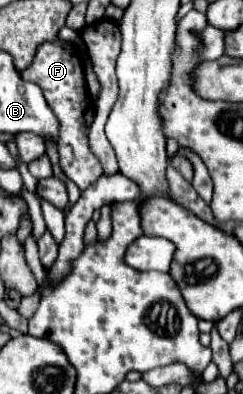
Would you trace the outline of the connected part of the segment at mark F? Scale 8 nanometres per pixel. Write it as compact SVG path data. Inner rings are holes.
M64 40L46 42L38 48L32 66L22 70L20 74L22 80L34 82L42 88L46 104L50 104L52 112L58 116L58 154L60 154L62 172L72 182L76 182L80 190L88 188L98 176L102 176L102 166L98 164L98 158L90 152L90 144L88 144L88 126L94 120L94 104L86 88L80 56Z

